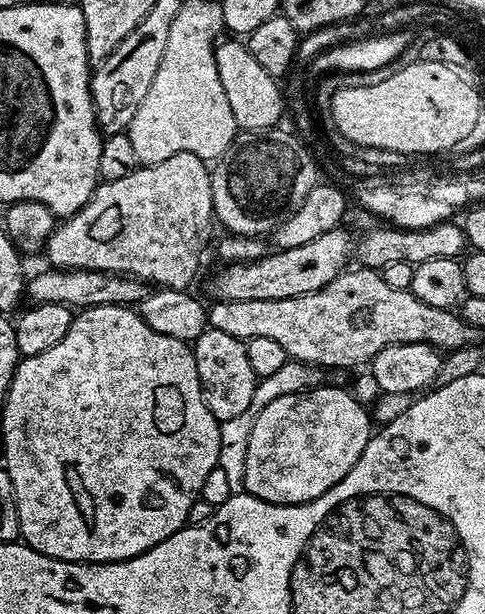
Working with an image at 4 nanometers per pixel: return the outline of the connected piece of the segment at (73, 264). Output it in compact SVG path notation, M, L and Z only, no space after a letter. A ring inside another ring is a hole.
M181 152L164 158L159 164L139 166L124 178L99 183L90 201L75 216L63 219L55 227L46 243L44 256L50 259L53 267L60 269L116 272L119 276L133 276L135 280L154 286L189 289L198 272L202 251L216 229L210 174L207 161L196 154Z

